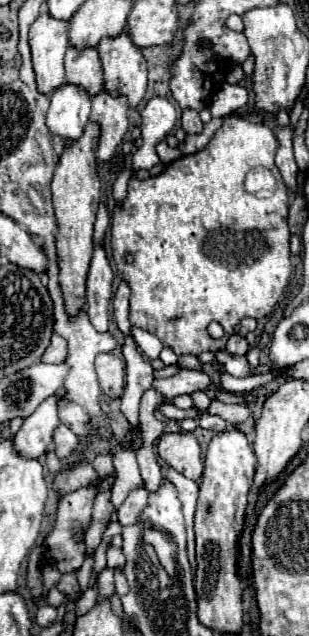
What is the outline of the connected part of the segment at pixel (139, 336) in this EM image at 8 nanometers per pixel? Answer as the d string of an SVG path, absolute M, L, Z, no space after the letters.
M133 327L131 331L133 331L133 337L135 337L139 349L141 349L149 359L157 359L159 353L161 353L161 349L163 349L163 345L159 343L159 339L157 339L155 335L147 333L147 331L137 329L137 327Z

